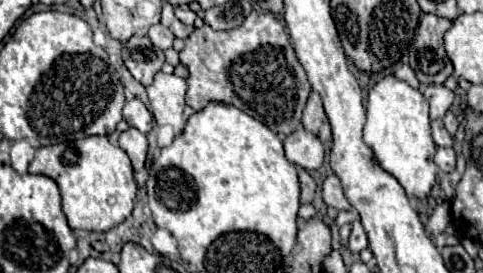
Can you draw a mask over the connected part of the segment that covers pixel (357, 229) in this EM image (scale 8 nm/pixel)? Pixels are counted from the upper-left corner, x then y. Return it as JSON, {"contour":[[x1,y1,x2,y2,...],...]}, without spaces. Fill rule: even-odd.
{"contour":[[353,221,353,229,351,229,351,237,349,237,349,249,351,249,351,253,361,253,363,249,367,249,367,233,365,233,365,229,363,229,363,225,361,225,361,221]]}

